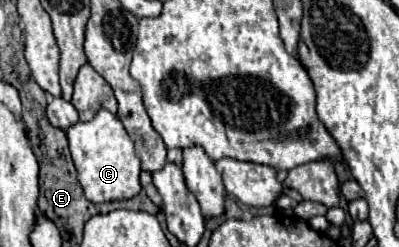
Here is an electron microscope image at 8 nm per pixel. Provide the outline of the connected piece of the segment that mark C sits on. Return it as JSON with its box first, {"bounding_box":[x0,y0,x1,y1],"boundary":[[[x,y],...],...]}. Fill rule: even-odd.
{"bounding_box":[66,109,140,203],"boundary":[[[100,109],[94,119],[74,123],[66,131],[70,155],[78,171],[78,181],[92,203],[130,199],[140,193],[140,161],[134,153],[134,143],[128,137],[122,121],[106,109]]]}

